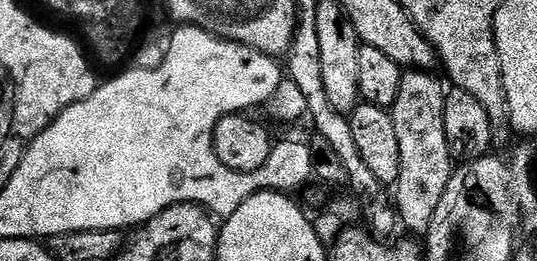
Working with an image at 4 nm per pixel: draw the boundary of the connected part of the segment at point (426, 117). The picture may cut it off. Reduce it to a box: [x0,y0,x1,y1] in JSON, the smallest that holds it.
[392,71,455,235]

